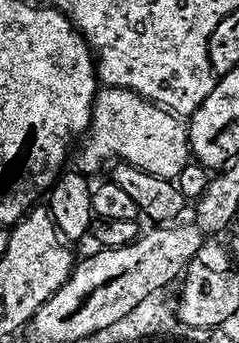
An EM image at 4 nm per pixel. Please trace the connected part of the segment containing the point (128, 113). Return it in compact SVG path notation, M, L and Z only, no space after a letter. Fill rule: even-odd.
M103 86L98 89L95 103L91 106L91 148L104 152L110 158L118 158L134 168L154 169L155 160L179 160L189 156L187 124L166 108L152 104L144 96L127 88Z

